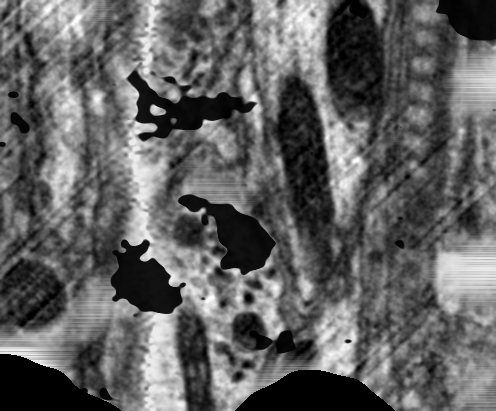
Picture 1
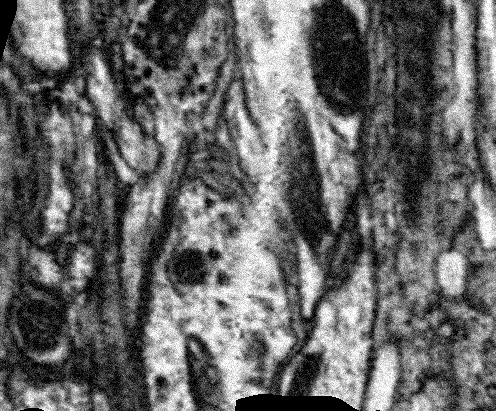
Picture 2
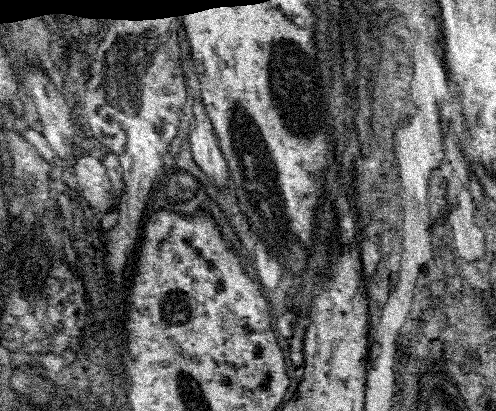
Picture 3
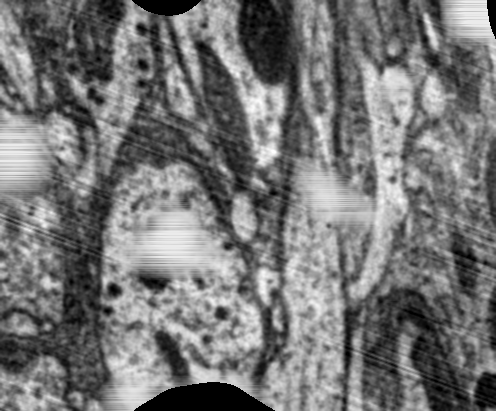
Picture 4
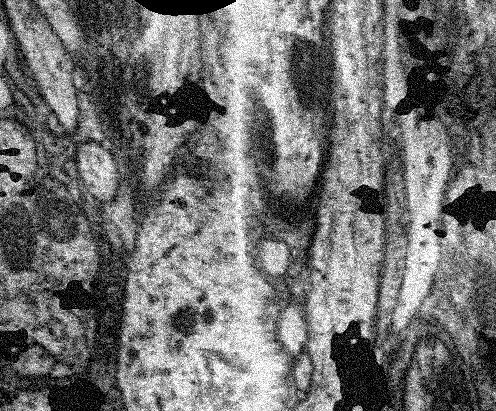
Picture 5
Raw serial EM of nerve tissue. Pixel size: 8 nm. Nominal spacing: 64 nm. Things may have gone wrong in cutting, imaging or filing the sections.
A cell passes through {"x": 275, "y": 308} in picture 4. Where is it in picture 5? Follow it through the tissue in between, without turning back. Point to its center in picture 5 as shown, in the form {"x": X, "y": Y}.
{"x": 303, "y": 369}

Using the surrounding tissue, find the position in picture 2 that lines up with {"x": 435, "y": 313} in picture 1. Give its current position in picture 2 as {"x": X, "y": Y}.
{"x": 439, "y": 317}

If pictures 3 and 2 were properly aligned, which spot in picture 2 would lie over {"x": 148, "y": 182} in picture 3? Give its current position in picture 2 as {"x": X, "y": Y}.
{"x": 180, "y": 139}

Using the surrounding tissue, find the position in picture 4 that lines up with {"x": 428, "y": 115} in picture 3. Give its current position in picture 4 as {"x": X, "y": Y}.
{"x": 399, "y": 71}

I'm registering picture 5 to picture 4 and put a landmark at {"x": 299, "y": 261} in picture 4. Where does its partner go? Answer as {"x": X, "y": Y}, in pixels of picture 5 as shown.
{"x": 326, "y": 306}

